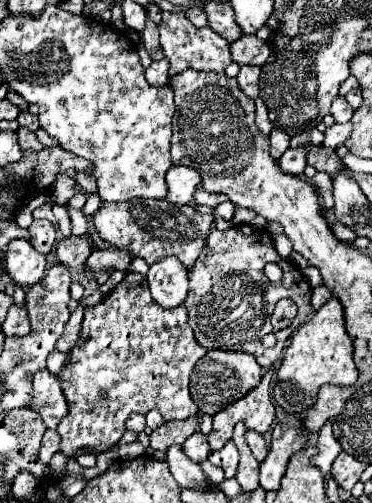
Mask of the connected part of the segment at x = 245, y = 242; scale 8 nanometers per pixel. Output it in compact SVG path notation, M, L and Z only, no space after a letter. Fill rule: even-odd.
M250 225L232 227L228 231L218 231L216 227L212 227L204 251L200 253L196 265L188 271L188 281L190 291L184 305L188 309L188 321L196 341L208 351L222 349L252 353L264 369L270 369L276 363L286 345L286 339L312 313L312 287L306 277L288 259L282 259L276 253L272 239L266 231L256 231ZM266 263L278 263L282 267L284 275L278 283L270 283L264 275ZM284 297L292 299L298 305L298 315L292 327L274 331L270 327L270 315L274 311L274 305ZM268 333L274 333L278 339L274 349L262 347L262 337Z

